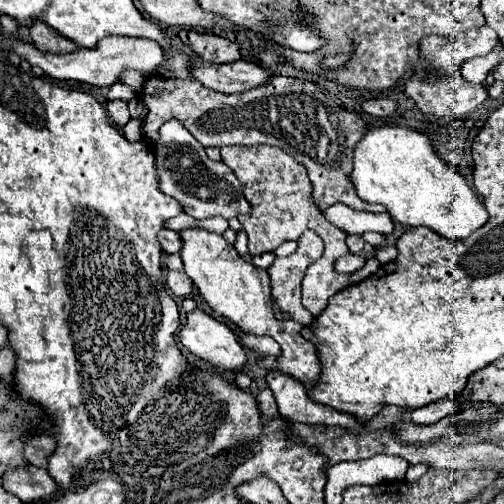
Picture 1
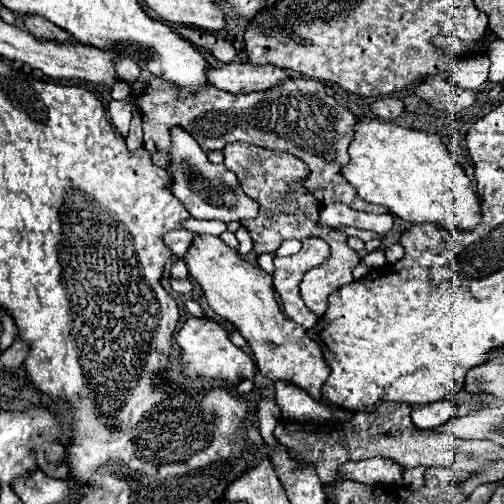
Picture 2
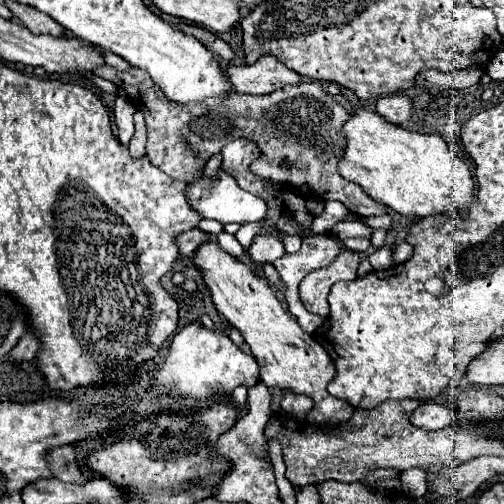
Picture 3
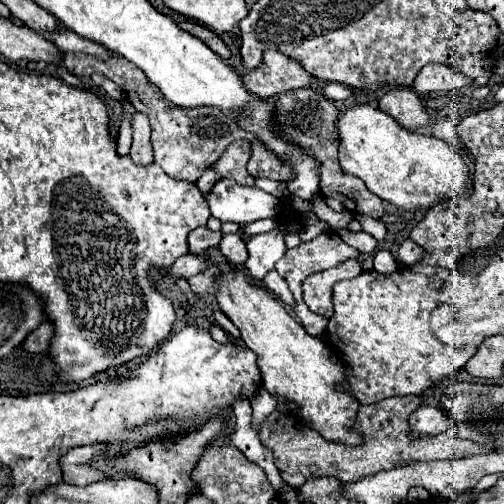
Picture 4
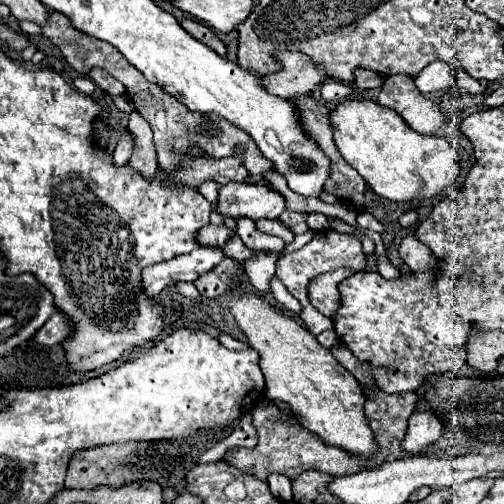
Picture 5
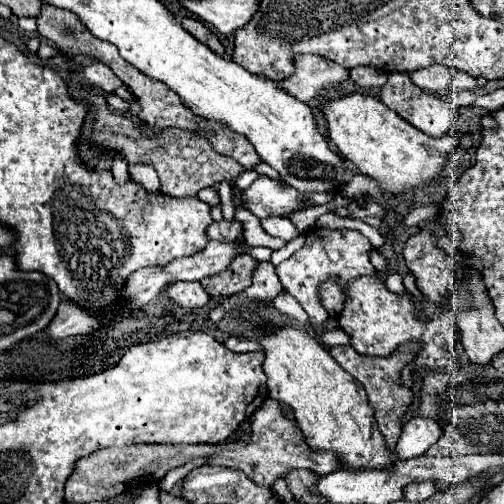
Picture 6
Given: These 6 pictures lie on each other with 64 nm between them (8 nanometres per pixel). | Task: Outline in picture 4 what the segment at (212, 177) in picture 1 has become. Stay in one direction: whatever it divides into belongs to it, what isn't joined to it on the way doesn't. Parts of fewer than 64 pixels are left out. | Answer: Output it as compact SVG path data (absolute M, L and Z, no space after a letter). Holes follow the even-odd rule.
M218 180L208 194L204 194L204 200L208 202L210 216L218 218L220 222L236 222L236 224L250 224L254 220L262 218L276 218L276 196L260 190L260 188L248 188L240 186L234 180Z

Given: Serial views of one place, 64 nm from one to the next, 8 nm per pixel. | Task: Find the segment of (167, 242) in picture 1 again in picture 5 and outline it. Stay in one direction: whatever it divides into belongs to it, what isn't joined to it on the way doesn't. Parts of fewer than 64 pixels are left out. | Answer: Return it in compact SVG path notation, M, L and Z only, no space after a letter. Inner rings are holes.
M208 224L208 226L204 226L204 228L200 228L196 232L196 242L200 246L222 248L232 234L234 232L230 232L230 228L226 228L226 226L212 226L212 224Z

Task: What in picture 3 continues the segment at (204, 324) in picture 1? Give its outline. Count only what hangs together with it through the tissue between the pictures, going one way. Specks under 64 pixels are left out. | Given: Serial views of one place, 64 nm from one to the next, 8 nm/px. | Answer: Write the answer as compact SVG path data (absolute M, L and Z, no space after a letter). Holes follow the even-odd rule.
M186 324L176 336L170 346L168 358L156 366L154 370L154 390L164 392L164 394L178 394L178 396L188 396L198 400L200 404L206 404L210 400L210 394L230 394L236 386L244 384L252 388L258 382L258 364L252 354L246 354L242 348L238 348L220 328L208 330L202 324Z

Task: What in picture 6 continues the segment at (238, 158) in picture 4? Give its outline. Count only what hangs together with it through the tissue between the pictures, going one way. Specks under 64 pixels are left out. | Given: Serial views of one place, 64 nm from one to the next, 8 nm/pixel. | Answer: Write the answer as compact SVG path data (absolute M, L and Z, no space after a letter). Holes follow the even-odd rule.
M98 106L98 120L94 124L94 134L100 142L100 148L112 148L114 152L122 152L130 164L148 162L156 168L162 184L162 192L170 196L188 196L196 194L206 186L218 182L234 182L244 166L228 156L220 156L212 152L210 144L202 136L192 136L192 132L178 132L176 128L166 130L162 136L156 136L150 128L136 128L130 116L114 116L106 106Z

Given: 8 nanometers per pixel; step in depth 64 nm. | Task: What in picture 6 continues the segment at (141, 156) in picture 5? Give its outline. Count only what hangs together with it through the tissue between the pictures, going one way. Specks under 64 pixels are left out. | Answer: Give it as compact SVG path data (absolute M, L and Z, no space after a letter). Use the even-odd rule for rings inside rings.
M130 164L128 172L130 172L130 178L140 182L146 190L150 190L150 192L160 190L160 182L158 182L158 174L154 170L154 166L150 166L150 164Z

